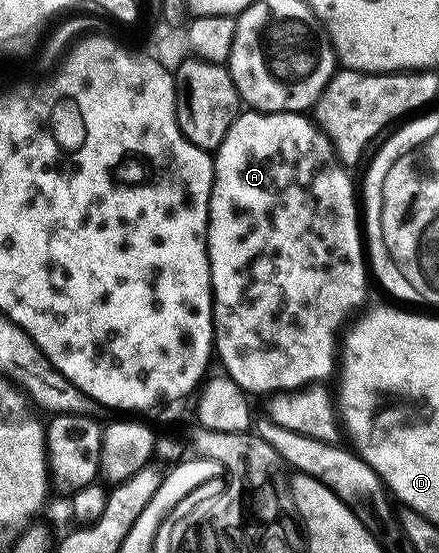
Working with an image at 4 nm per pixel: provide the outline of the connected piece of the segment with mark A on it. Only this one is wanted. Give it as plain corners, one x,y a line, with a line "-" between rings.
247,109
245,112
239,113
238,119
232,124
232,128
228,128
228,136
224,136
224,140
218,145
217,150
213,151
214,159
214,183
212,184
212,196
210,197
210,223
206,229
206,255
210,261
210,287
214,293
214,349
216,358
222,361
225,377
236,380
236,384
240,384
240,388
246,391
247,395
262,394
261,396
269,396
280,390
296,390
307,384
317,383
319,380
326,378
335,373
336,370
336,334
334,338
334,329
347,321
346,314
353,315
358,305
366,298
366,274
368,278
368,262
364,257
364,234
360,229
360,206
356,201
356,182
349,178
347,167
341,165
337,155
334,153
334,146
327,140
325,134
318,129
317,125
305,113
280,112
279,114
263,114
260,110

